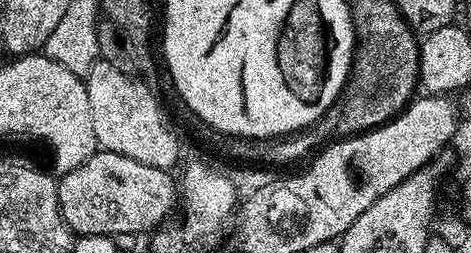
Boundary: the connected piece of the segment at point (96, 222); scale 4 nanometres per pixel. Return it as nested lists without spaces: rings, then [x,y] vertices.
[[[100,148],[83,160],[79,168],[71,168],[71,172],[60,175],[57,191],[59,212],[77,236],[148,235],[156,231],[166,221],[164,218],[179,206],[179,186],[170,171],[151,164],[139,164],[139,160],[131,160],[131,156],[119,156],[119,152]]]

